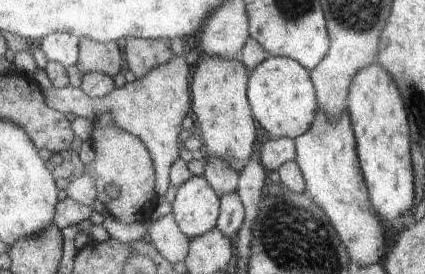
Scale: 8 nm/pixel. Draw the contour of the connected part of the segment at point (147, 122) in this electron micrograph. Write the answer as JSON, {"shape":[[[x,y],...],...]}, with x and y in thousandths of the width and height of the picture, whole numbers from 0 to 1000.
{"shape":[[[409,204],[391,234],[379,234],[346,263],[339,285],[320,285],[296,314],[271,321],[247,354],[216,358],[188,314],[167,310],[151,321],[122,314],[104,325],[101,343],[108,347],[108,372],[122,394],[151,420],[174,416],[179,427],[224,445],[240,416],[259,416],[273,460],[329,504],[360,569],[372,650],[367,693],[372,712],[381,715],[402,690],[402,617],[426,566],[424,482],[433,474],[428,445],[442,423],[447,394],[454,394],[449,339],[454,248],[449,208]]]}

